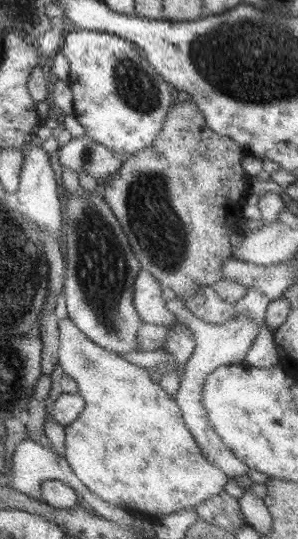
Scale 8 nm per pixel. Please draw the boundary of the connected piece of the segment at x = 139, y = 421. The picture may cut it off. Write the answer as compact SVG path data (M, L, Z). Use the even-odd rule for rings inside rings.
M69 317L60 320L58 327L58 364L75 380L78 393L85 401L85 408L79 418L65 426L63 457L85 488L107 504L122 508L130 515L157 520L183 509L196 509L198 504L225 491L228 476L223 470L212 465L199 448L174 399L175 396L168 395L159 383L152 381L147 369L130 364L125 357L106 351L95 344Z

